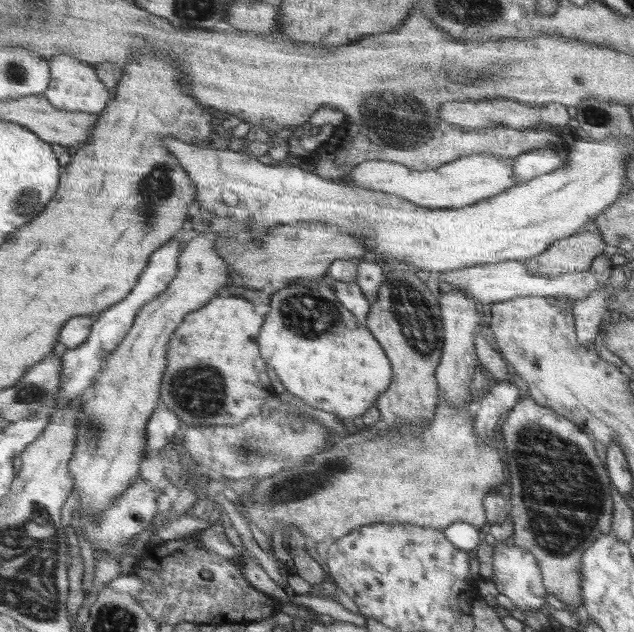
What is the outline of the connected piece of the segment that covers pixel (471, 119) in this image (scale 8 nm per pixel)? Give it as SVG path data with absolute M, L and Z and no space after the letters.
M494 98L487 100L450 101L444 103L439 109L442 122L448 122L466 129L490 128L499 124L511 128L545 128L552 126L573 126L570 121L567 107L561 103L548 103L542 107L532 107L526 103L520 103L514 99Z

